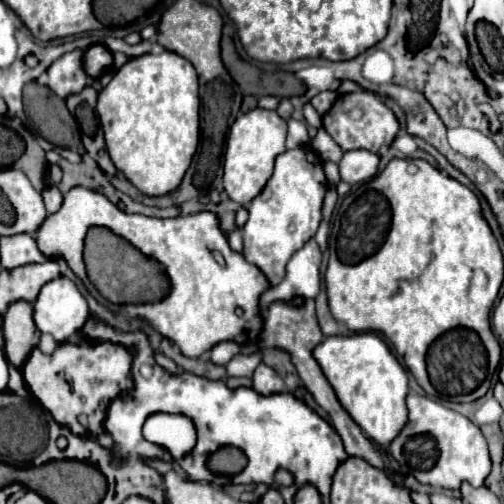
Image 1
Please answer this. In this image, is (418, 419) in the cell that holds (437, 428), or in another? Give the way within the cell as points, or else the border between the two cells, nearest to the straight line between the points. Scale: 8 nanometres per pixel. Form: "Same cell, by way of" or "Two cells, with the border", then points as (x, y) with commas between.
Same cell, by way of (428, 425)

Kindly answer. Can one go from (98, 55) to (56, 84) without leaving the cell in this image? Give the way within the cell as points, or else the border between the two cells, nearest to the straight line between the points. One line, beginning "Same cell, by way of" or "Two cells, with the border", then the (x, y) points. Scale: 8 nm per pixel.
Two cells, with the border (84, 49), (84, 54), (82, 57), (83, 68), (85, 69), (87, 76), (90, 76), (91, 80)

